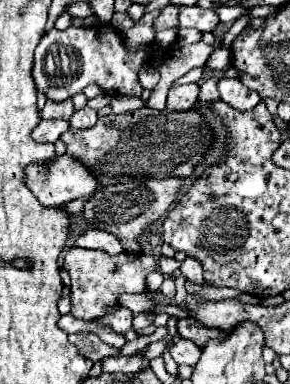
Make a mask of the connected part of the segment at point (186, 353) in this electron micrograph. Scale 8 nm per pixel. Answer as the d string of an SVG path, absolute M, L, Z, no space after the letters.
M180 339L180 341L172 347L170 353L172 353L172 357L174 357L174 361L176 361L178 365L190 365L190 367L194 367L194 365L198 363L200 355L202 355L200 347L194 345L192 341L186 341L186 339Z

